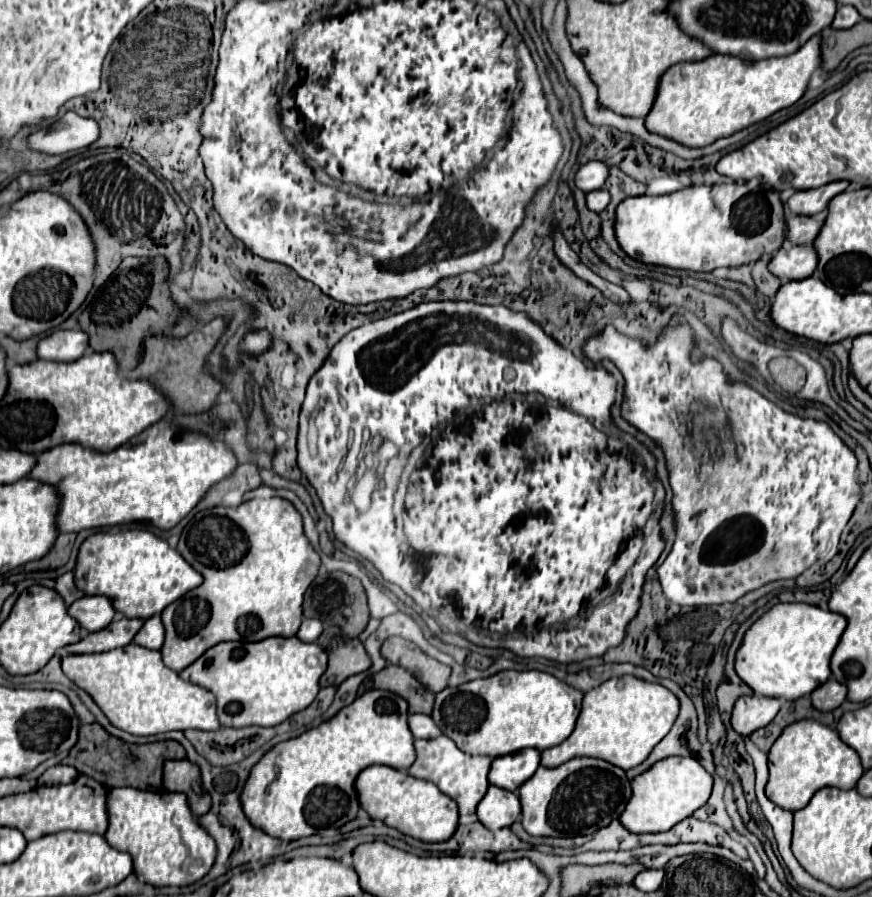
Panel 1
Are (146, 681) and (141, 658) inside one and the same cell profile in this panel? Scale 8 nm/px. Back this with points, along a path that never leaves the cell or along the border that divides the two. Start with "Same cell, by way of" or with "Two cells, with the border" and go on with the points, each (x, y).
Same cell, by way of (134, 678)

